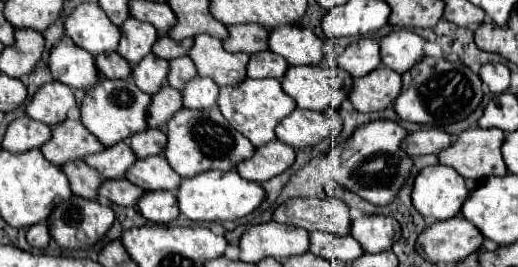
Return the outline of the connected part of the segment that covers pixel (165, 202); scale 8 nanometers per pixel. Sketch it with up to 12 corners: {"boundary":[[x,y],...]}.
{"boundary":[[166,190],[146,192],[138,210],[154,224],[180,216],[176,196]]}

